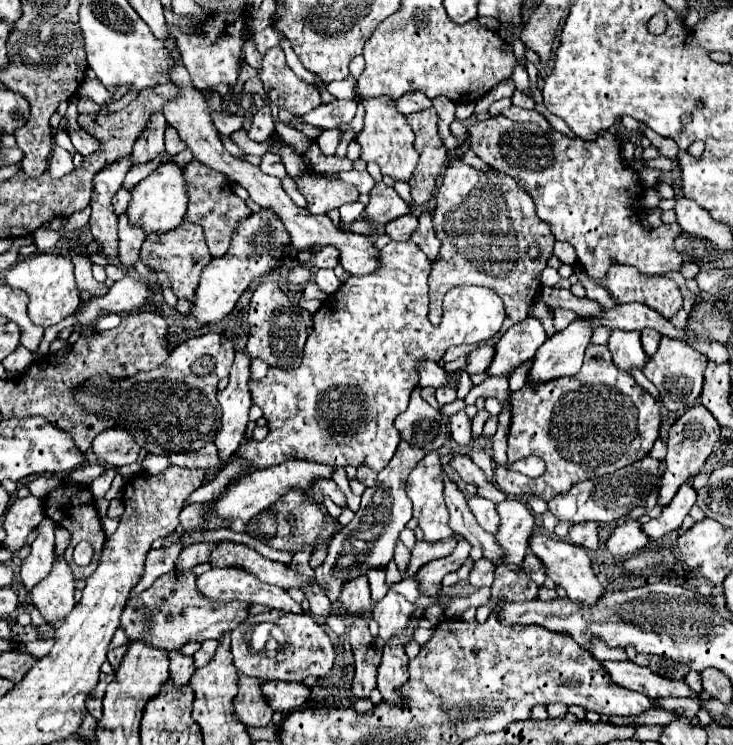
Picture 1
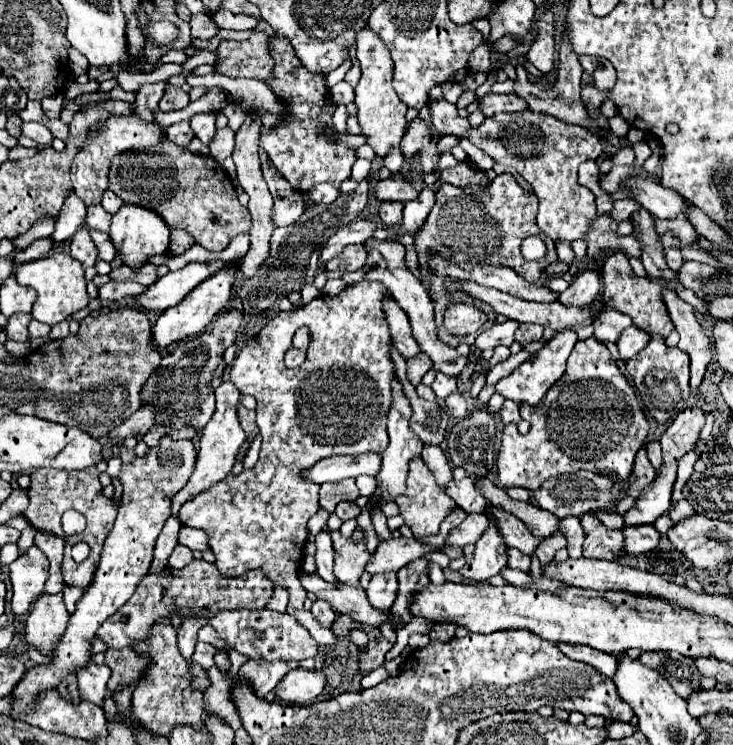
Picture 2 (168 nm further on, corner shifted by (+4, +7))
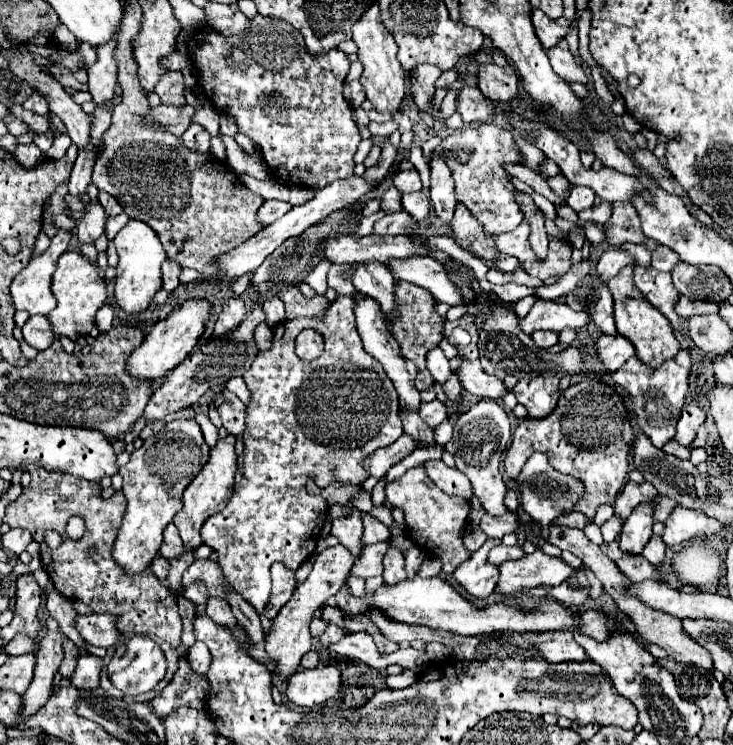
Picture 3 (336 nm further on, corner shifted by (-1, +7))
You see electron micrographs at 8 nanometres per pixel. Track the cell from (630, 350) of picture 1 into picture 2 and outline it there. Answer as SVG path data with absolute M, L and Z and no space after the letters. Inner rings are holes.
M603 305L603 309L595 315L593 327L595 327L595 339L599 341L611 341L615 343L617 337L621 335L623 329L631 327L631 319L607 305Z

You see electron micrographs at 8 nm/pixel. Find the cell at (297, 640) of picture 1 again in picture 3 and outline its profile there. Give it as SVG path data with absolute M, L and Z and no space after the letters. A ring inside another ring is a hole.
M210 597L206 603L206 613L216 625L226 627L226 629L238 629L238 621L236 621L228 601L218 599L218 597Z

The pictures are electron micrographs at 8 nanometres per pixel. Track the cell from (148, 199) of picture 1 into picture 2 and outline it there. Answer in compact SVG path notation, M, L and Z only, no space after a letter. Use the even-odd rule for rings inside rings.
M123 205L113 215L109 235L111 235L111 243L115 245L115 251L119 253L123 265L131 269L143 267L149 261L149 257L161 255L169 249L169 229L165 229L165 223L161 221L161 217L157 217L149 209L141 209L139 205Z

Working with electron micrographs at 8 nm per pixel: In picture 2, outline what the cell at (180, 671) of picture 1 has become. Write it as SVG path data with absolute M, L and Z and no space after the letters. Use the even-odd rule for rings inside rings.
M185 617L185 621L181 623L181 629L177 631L177 639L179 639L179 649L181 655L185 659L191 659L195 643L197 643L197 631L207 625L205 617Z

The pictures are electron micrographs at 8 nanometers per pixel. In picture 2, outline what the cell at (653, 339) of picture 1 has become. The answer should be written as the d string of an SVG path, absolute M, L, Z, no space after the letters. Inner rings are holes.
M635 327L625 329L625 331L619 335L619 339L617 339L619 357L621 357L623 361L627 361L627 359L635 357L641 349L645 349L645 345L649 343L649 339L651 339L651 337L649 337L647 333L637 331Z

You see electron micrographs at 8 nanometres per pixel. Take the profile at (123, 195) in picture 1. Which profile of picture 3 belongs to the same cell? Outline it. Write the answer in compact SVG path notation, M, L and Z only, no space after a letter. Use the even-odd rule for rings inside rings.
M102 191L102 193L98 195L98 199L100 199L100 205L106 209L108 215L120 215L120 213L122 213L122 207L118 205L118 201L114 201L108 193Z

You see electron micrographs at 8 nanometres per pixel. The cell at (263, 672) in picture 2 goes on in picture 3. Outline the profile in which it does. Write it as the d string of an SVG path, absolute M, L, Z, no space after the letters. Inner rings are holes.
M342 545L328 547L328 549L324 549L322 553L316 555L312 573L308 575L308 579L302 585L298 585L298 589L292 595L292 599L288 601L288 605L278 611L278 615L272 619L270 631L266 633L266 639L264 639L266 653L276 663L272 675L288 679L290 675L294 675L294 671L300 669L302 655L312 651L312 635L308 631L310 619L312 619L312 615L318 607L322 607L332 595L338 593L338 589L344 585L346 577L350 575L350 567L352 567L350 551Z

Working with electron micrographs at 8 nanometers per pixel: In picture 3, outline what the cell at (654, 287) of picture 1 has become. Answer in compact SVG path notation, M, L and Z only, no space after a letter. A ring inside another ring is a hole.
M628 265L616 277L612 277L608 281L608 287L614 297L616 329L620 335L624 335L634 343L638 359L642 359L650 367L658 367L662 361L672 359L678 353L680 343L672 331L670 321L666 321L666 317L654 305L650 305L650 301L646 301L642 293L638 293L638 287L634 285L634 265Z

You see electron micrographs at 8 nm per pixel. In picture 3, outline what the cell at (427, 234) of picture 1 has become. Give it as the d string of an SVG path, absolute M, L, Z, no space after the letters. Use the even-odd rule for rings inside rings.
M424 191L420 193L408 193L408 195L402 195L402 207L404 211L408 211L412 215L414 221L424 221L428 219L428 213L430 213L430 199Z

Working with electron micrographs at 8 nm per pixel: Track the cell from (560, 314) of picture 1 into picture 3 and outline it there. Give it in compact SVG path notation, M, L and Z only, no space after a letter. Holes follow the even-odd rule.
M610 249L610 251L602 253L602 257L598 259L596 273L602 281L610 281L622 267L632 265L632 263L634 263L634 259L628 253L624 253L622 249Z

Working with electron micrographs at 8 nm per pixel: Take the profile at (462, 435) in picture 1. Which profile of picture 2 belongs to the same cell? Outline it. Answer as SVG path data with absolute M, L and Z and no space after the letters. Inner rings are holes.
M459 391L451 393L451 395L445 399L445 405L447 405L449 413L455 415L455 419L461 419L461 417L467 415L467 403L465 403L465 397L463 397Z

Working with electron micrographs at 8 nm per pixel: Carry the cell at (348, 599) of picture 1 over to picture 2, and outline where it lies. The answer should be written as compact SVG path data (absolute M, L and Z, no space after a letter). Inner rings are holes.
M329 531L335 549L335 577L345 585L359 585L359 577L369 561L369 551L365 539L353 541L343 537L339 531Z

